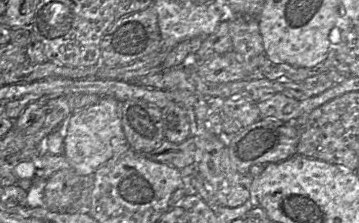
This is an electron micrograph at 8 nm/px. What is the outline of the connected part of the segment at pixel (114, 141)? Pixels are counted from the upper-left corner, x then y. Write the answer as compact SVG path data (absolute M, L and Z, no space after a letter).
M101 97L98 103L73 112L67 120L63 155L81 177L93 175L127 144L122 128L121 102L113 97Z

